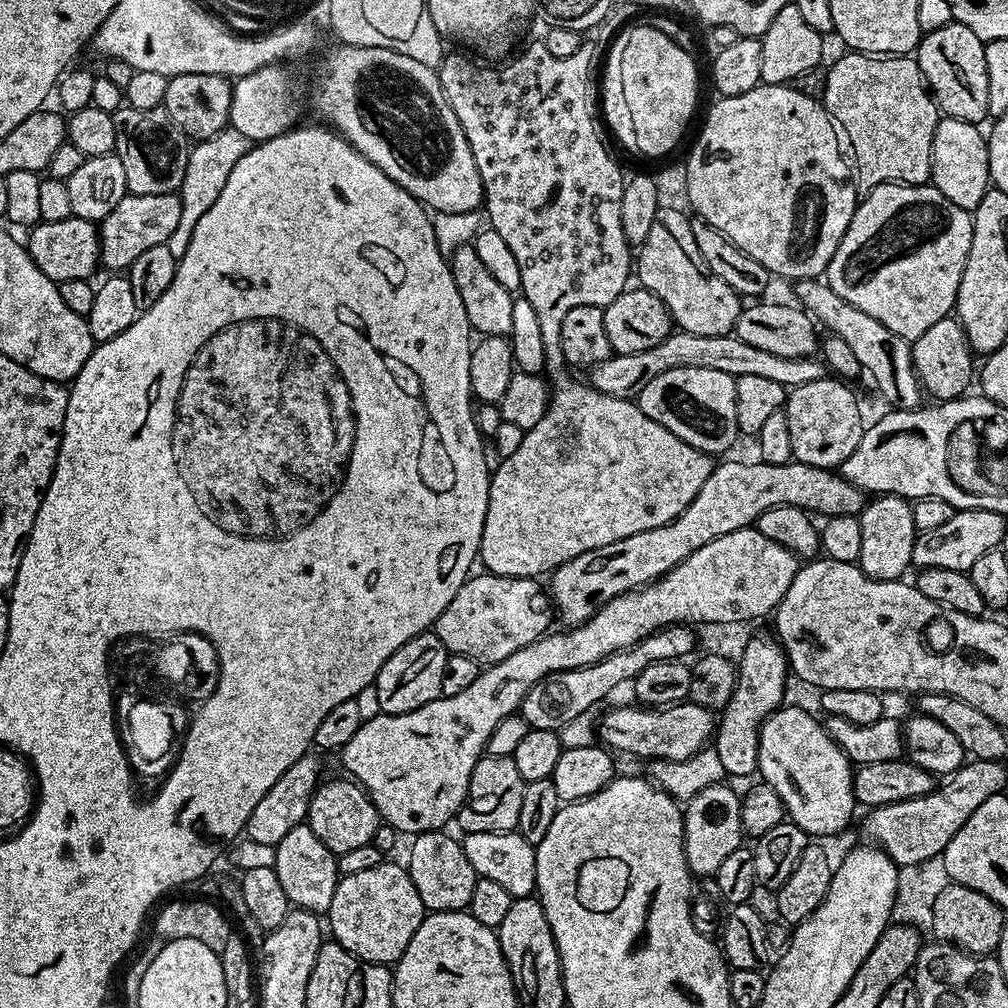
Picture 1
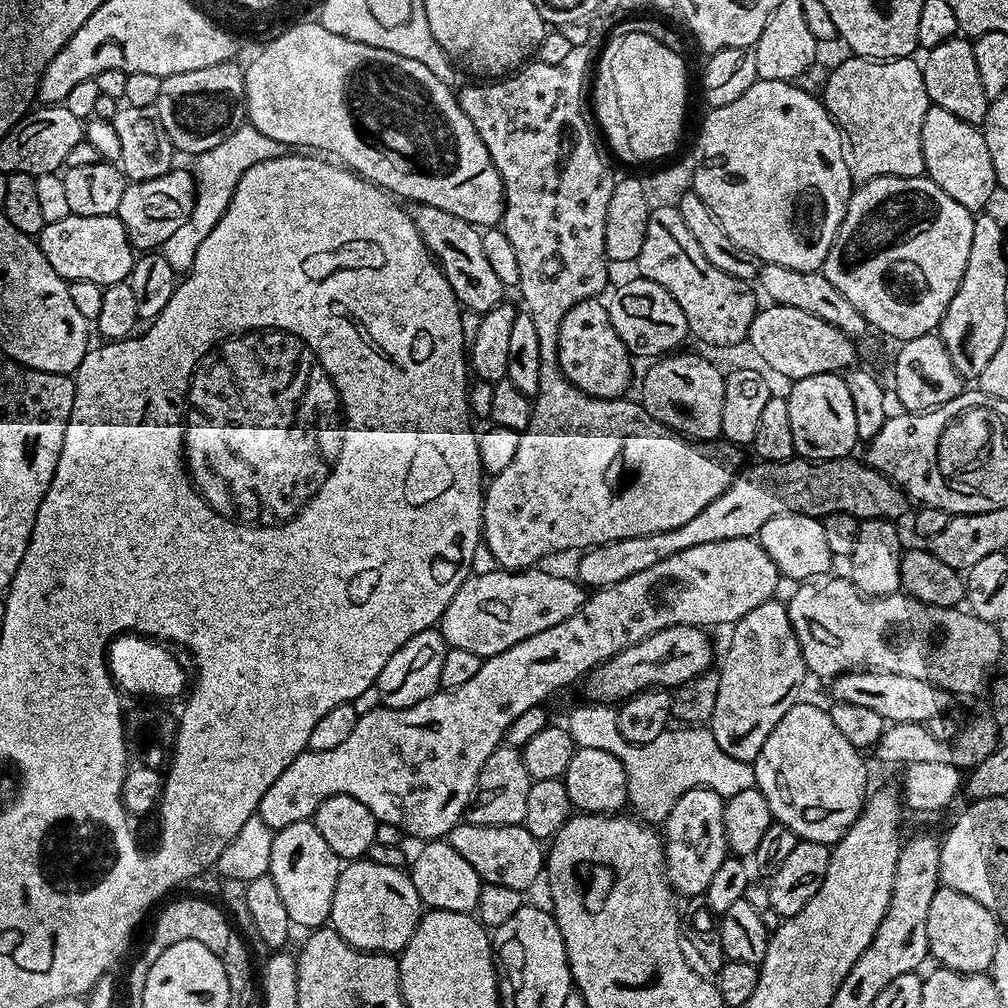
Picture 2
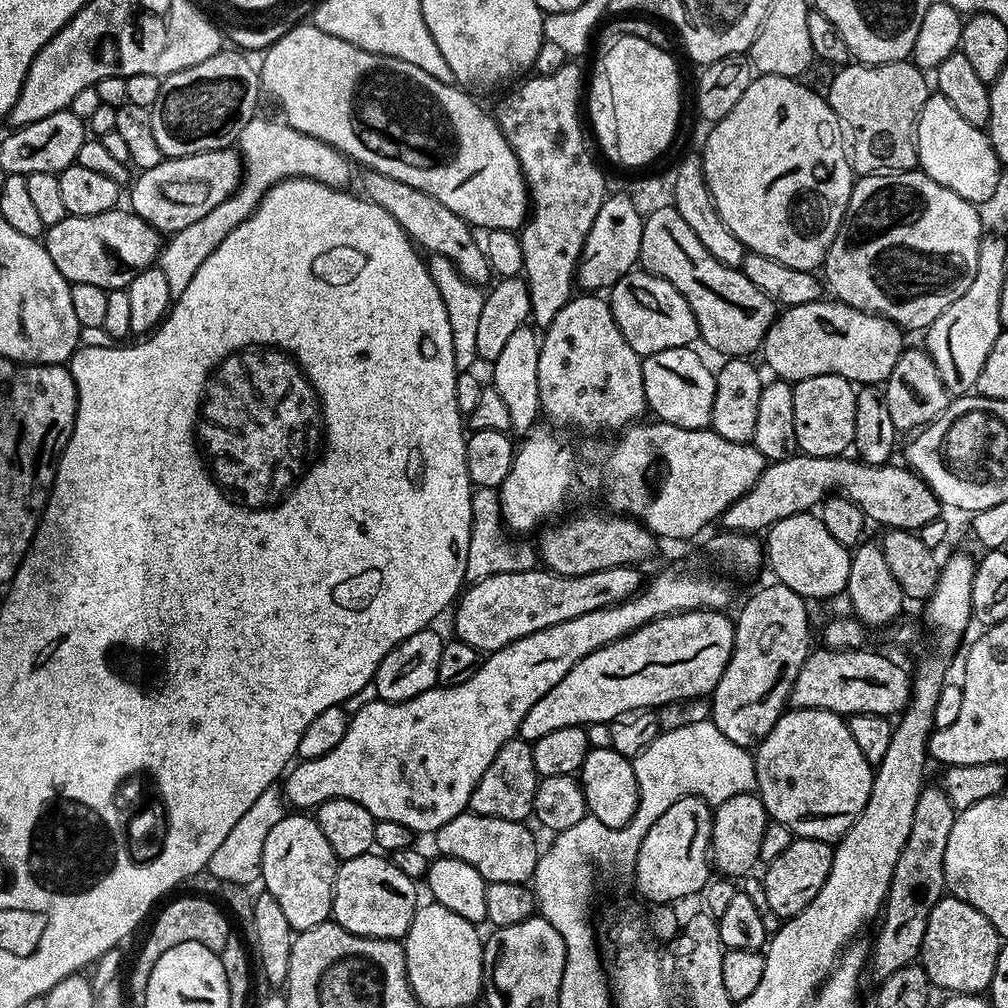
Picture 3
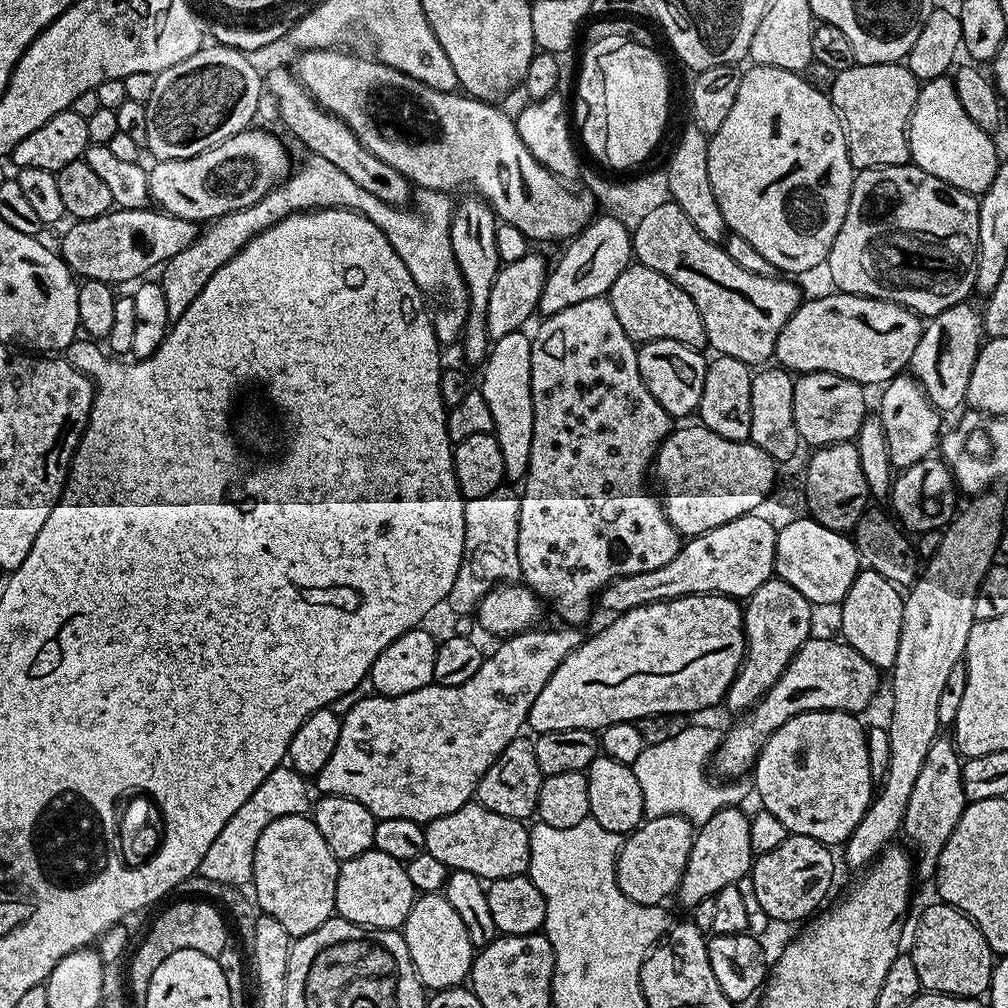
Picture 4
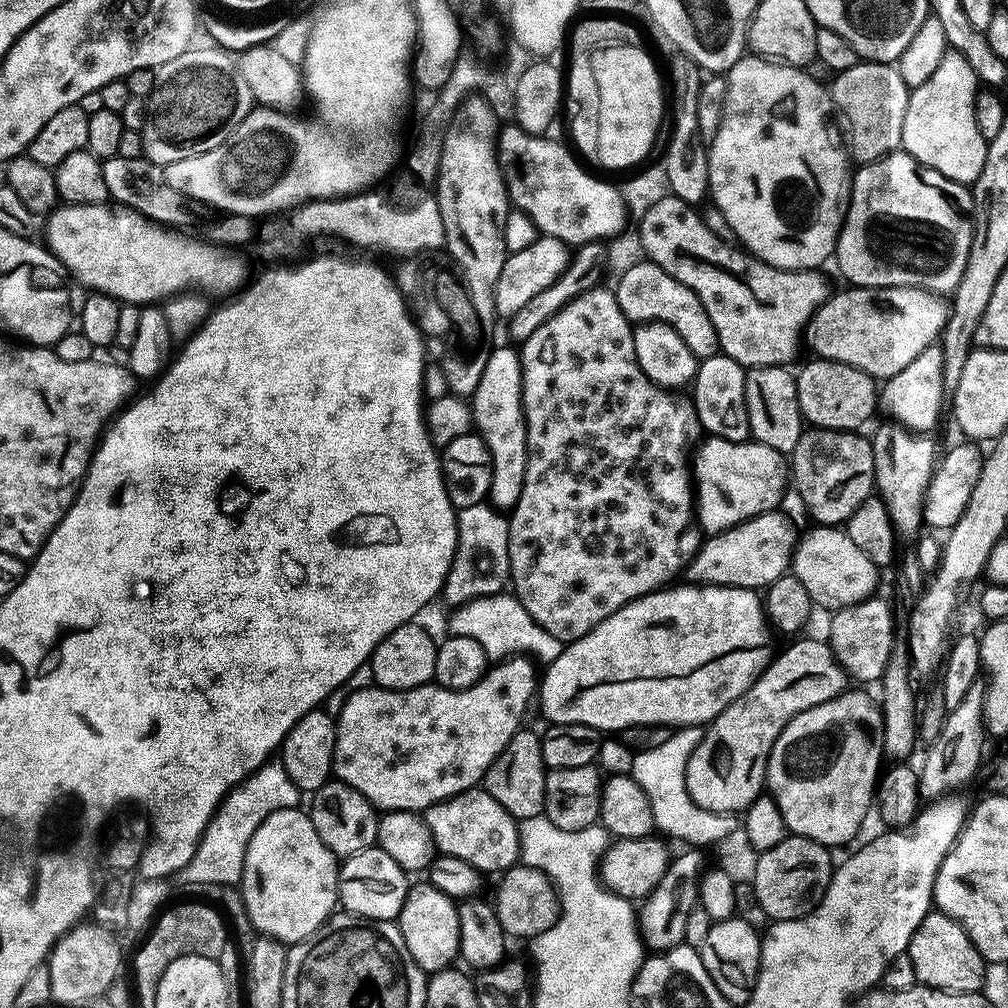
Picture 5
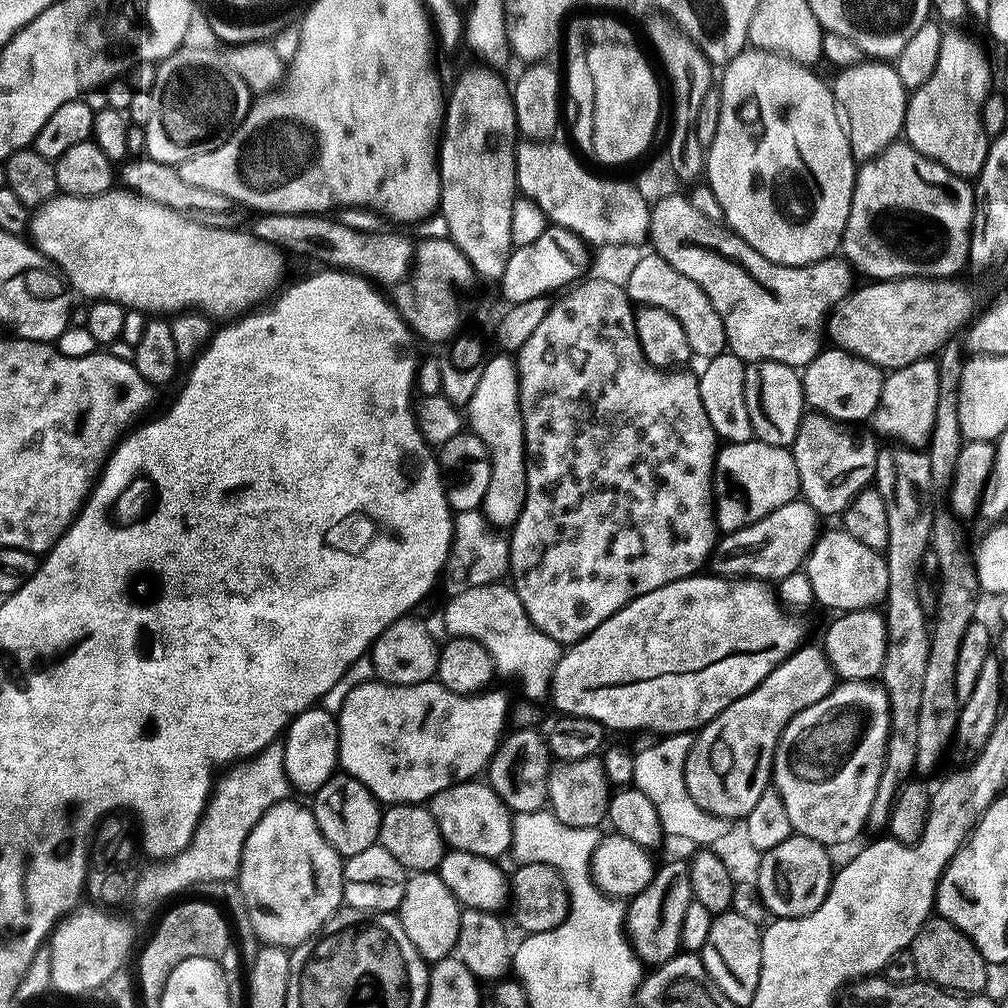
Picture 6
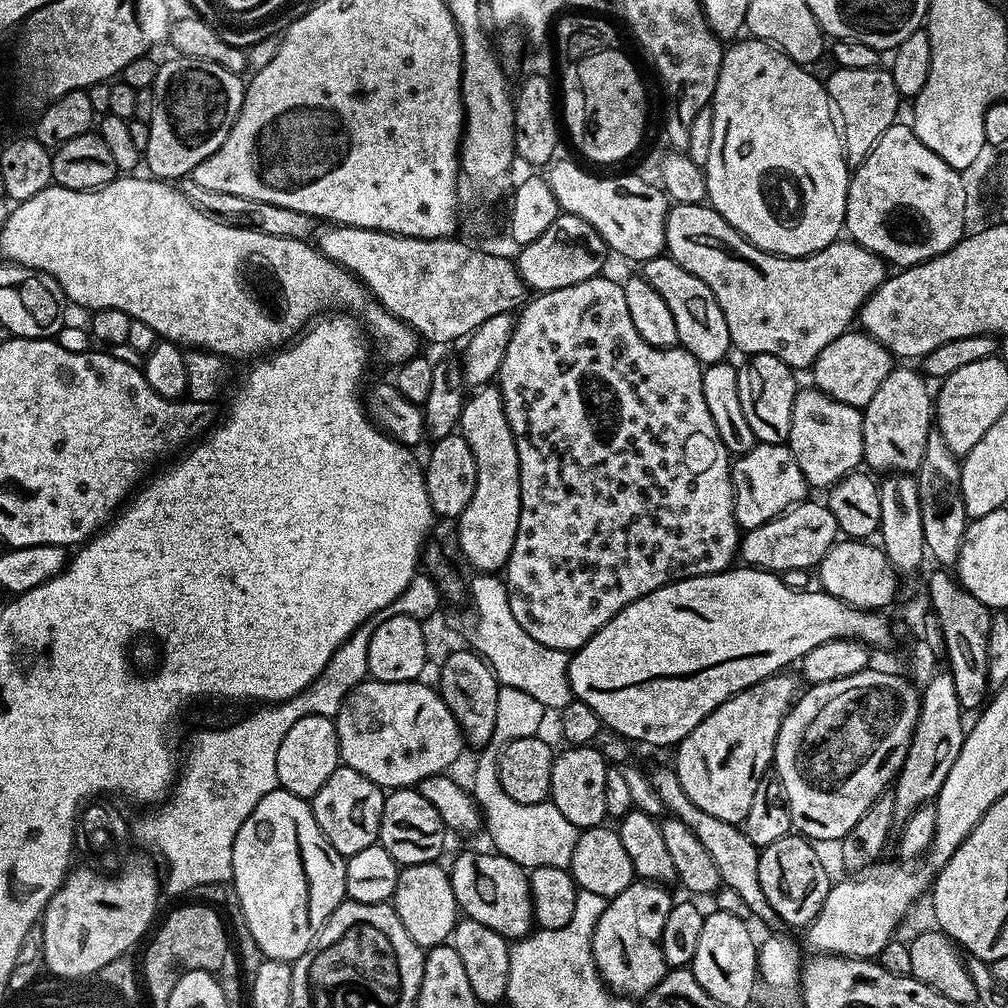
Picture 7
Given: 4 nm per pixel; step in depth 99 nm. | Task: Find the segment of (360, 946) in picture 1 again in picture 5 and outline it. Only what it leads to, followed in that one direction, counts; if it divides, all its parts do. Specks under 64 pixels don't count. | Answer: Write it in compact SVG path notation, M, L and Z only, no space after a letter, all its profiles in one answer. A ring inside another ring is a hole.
M373 846L347 857L339 865L340 890L338 904L353 916L365 916L367 920L391 920L399 917L410 887L409 873L380 847Z

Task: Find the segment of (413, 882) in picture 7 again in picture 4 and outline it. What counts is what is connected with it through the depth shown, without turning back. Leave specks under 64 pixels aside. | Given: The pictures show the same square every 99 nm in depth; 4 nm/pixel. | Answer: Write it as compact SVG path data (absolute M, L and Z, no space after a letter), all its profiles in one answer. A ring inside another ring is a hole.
M440 892L417 895L410 914L403 922L402 935L425 989L454 988L469 979L474 959L470 934L466 934L466 926L462 926L458 910L454 910Z

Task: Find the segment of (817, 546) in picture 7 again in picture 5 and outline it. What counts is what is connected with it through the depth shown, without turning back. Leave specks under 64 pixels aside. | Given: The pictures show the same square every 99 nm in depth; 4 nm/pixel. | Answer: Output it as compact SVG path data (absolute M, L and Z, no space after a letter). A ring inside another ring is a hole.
M783 511L763 512L749 520L709 535L696 549L695 556L688 561L682 572L689 584L713 584L731 588L767 589L777 578L789 571L798 532L783 516Z

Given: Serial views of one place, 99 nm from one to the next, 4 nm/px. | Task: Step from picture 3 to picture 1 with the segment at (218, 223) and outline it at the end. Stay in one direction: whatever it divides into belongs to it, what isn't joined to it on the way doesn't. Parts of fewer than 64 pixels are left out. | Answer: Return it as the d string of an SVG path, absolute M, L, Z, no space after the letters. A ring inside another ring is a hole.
M231 126L224 128L217 136L201 140L191 145L186 162L186 178L179 190L182 212L178 218L178 226L174 234L170 234L167 245L170 254L179 262L186 254L186 246L190 246L190 238L194 234L194 226L198 226L198 218L214 206L218 194L222 194L222 186L226 186L226 178L230 178L230 170L238 166L238 158L242 158L250 147L246 134L238 134Z

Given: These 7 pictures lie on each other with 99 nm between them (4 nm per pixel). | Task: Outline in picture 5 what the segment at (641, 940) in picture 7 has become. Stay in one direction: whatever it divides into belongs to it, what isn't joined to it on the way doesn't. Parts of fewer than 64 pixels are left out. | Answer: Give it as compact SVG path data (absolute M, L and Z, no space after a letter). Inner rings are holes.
M684 850L680 857L673 859L668 865L662 882L645 896L638 908L638 923L641 937L653 953L664 952L675 944L684 943L686 934L686 918L698 906L700 899L700 880L705 871L704 856L700 850Z

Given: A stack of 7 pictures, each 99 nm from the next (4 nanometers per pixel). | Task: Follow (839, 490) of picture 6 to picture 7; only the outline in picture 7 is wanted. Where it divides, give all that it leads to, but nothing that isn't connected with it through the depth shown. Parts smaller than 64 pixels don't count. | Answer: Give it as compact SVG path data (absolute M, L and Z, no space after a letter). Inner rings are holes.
M815 386L807 387L801 387L794 398L787 445L794 454L794 462L798 462L798 470L802 470L809 489L827 490L864 464L864 418L861 409L846 406Z

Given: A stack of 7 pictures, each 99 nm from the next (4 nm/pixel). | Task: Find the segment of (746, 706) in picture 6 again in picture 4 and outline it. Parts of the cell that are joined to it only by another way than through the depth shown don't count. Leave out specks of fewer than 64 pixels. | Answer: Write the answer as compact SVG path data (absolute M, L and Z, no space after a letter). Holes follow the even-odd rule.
M836 640L808 641L796 651L796 656L786 666L784 673L770 686L770 690L754 707L739 717L740 720L727 733L723 733L710 768L720 778L744 778L755 769L756 759L764 749L764 743L790 718L803 712L843 710L853 714L871 702L880 688L881 673L858 650Z

